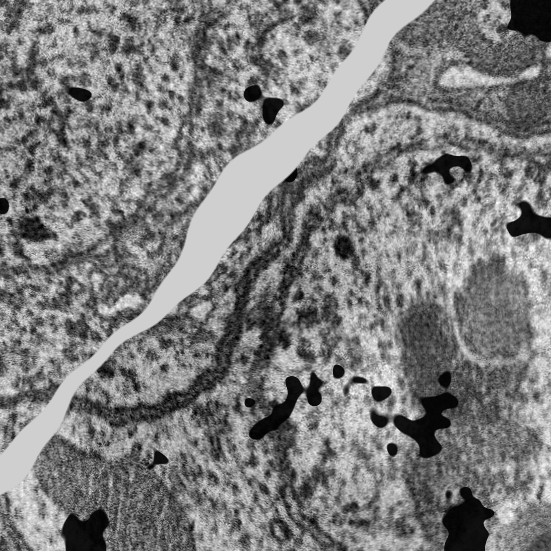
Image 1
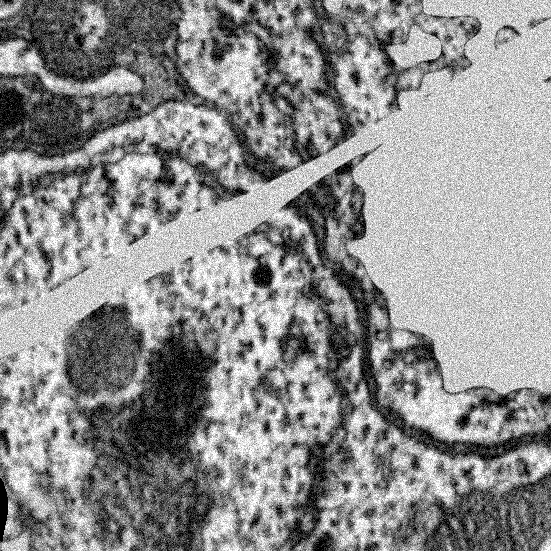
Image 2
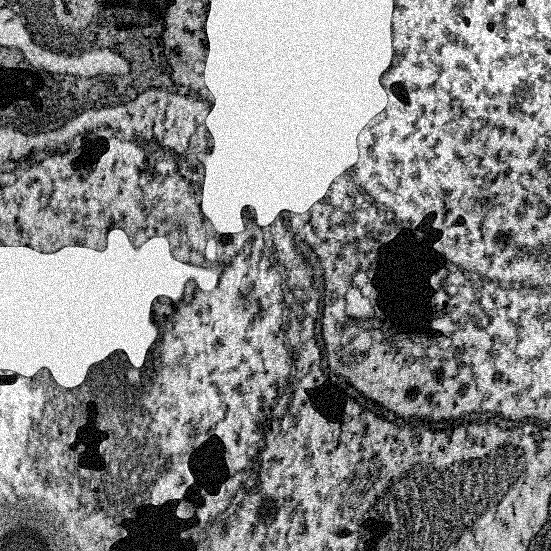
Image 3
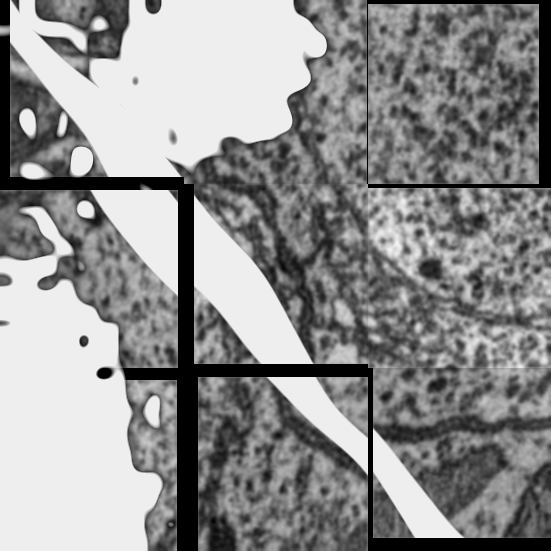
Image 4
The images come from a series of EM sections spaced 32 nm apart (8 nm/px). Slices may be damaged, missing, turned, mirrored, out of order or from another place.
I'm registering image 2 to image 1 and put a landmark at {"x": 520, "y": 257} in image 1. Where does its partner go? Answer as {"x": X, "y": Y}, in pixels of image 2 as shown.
{"x": 58, "y": 271}

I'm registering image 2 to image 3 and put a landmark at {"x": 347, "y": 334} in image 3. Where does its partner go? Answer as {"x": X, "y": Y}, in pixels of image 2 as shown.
{"x": 393, "y": 369}

